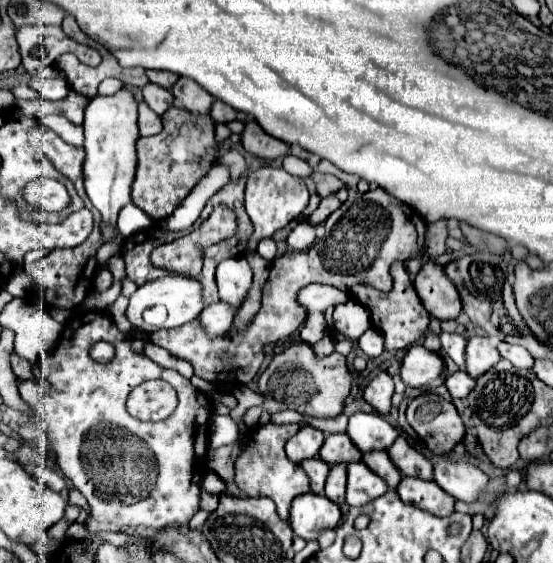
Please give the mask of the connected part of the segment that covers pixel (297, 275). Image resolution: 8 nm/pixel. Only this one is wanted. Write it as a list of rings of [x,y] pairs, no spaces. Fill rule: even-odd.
[[[383,188],[375,192],[357,194],[343,202],[327,220],[331,220],[331,234],[317,240],[313,248],[303,252],[285,252],[273,260],[267,284],[263,288],[263,304],[253,322],[243,334],[229,330],[225,336],[207,338],[199,322],[189,322],[173,330],[157,330],[149,336],[155,346],[169,350],[173,356],[191,362],[195,374],[203,380],[219,380],[223,372],[255,366],[263,362],[263,346],[277,340],[289,338],[307,318],[307,310],[297,302],[297,292],[307,284],[329,284],[329,286],[351,286],[367,284],[377,290],[389,292],[393,286],[391,264],[397,260],[409,260],[423,250],[425,220],[417,216],[407,204],[399,202]],[[355,272],[355,274],[341,274]]]

